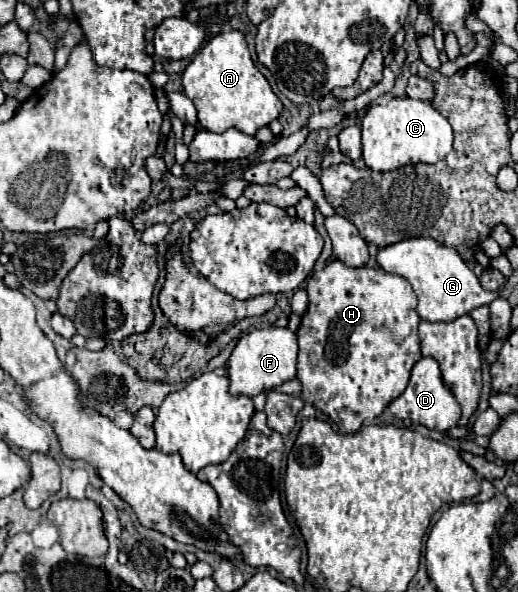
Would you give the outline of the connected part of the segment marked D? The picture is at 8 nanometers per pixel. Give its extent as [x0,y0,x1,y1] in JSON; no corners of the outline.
[389,357,461,433]

